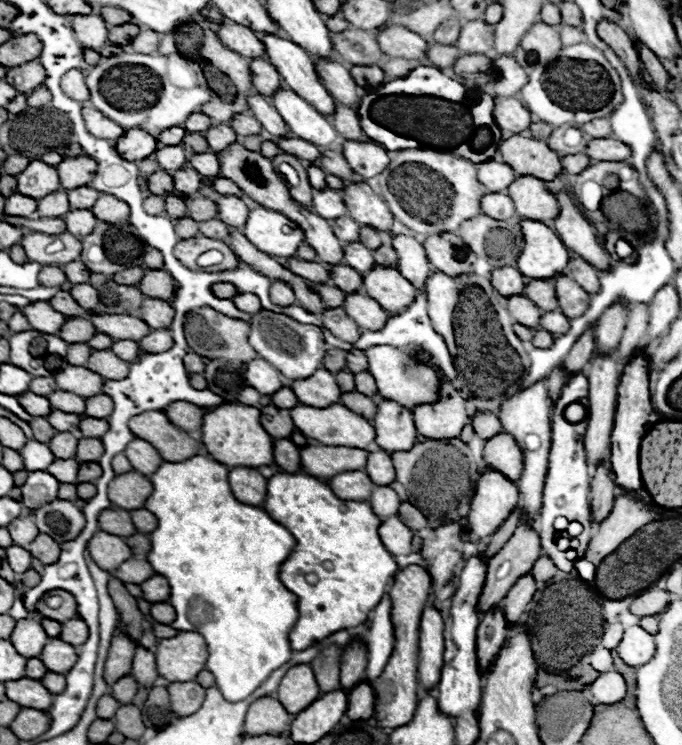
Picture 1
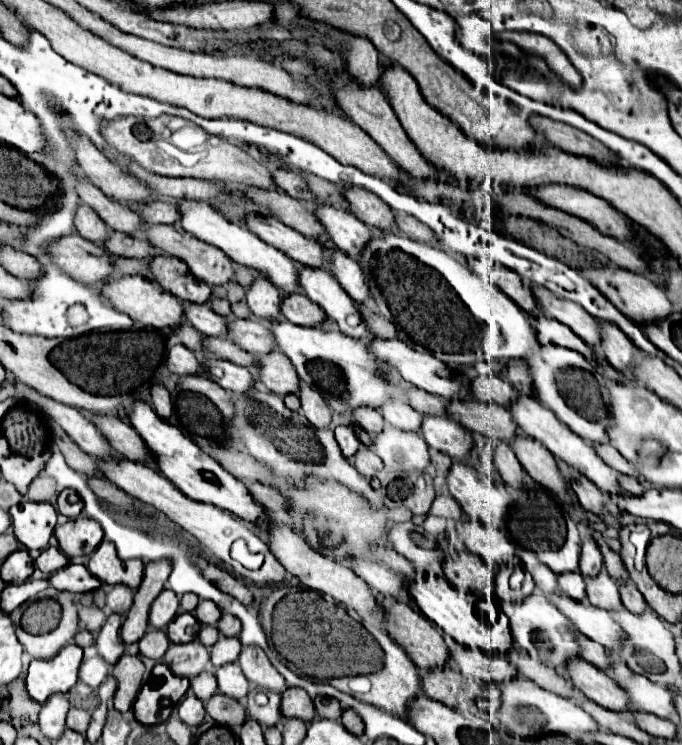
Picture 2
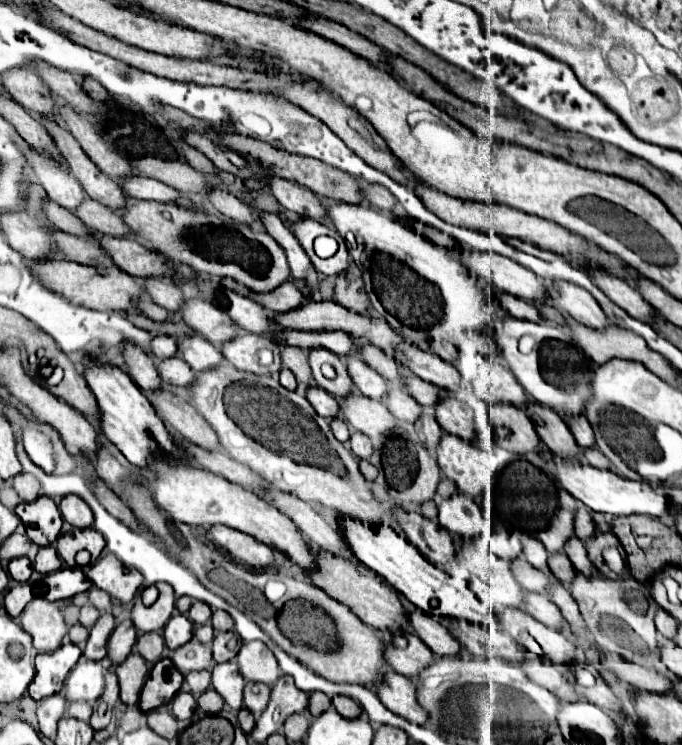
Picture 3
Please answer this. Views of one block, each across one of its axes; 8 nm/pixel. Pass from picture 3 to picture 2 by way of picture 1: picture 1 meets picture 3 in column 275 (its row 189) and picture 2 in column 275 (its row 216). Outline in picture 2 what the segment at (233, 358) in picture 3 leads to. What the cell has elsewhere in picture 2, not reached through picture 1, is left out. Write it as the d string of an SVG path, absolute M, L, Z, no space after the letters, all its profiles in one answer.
M282 352L266 354L260 360L258 376L260 382L264 382L264 386L278 396L286 396L286 394L298 396L300 392L300 380L298 374L294 372L294 364L290 364L290 358L284 356Z

